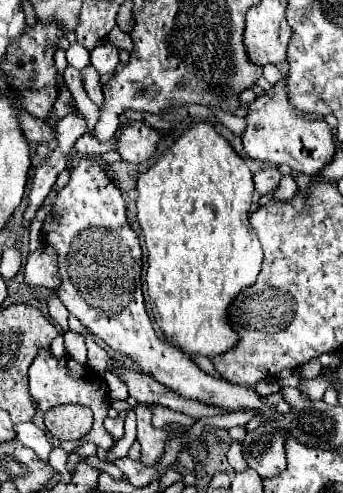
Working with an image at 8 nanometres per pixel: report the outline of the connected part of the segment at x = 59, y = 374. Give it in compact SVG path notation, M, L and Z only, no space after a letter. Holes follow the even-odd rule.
M40 349L42 353L36 355L32 367L30 367L30 395L34 397L34 401L38 403L38 411L32 419L32 423L36 427L40 427L46 433L46 439L54 445L54 447L62 447L68 453L74 453L82 443L94 443L96 447L102 447L104 451L108 451L114 445L114 439L110 437L110 433L104 429L104 419L106 413L110 409L110 397L108 397L108 385L104 381L104 377L96 371L90 371L86 365L76 363L72 357L62 355L60 359L56 359L52 355L50 349ZM66 403L76 403L76 405L86 405L94 411L94 425L92 431L85 435L80 441L58 441L52 437L52 433L46 429L44 425L44 411L52 409L54 405L66 405Z

